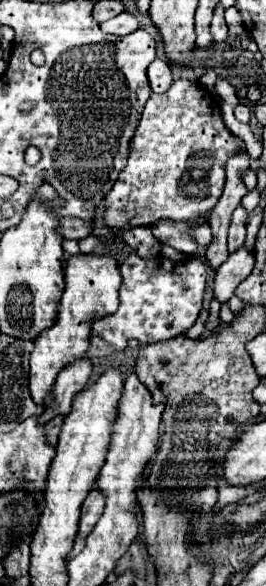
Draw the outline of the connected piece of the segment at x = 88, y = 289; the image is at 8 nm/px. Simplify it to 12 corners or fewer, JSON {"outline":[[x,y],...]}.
{"outline":[[113,254],[65,260],[55,324],[31,352],[37,404],[87,352],[91,322],[117,310]]}

